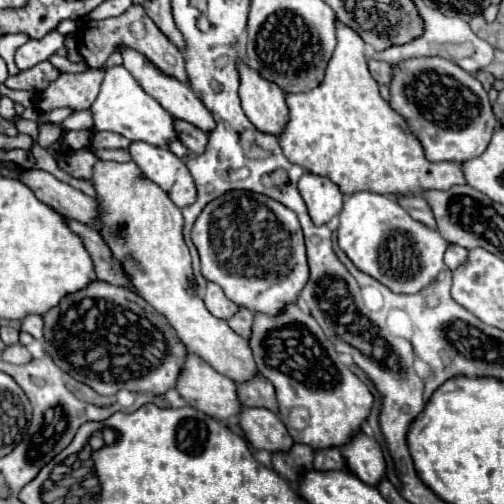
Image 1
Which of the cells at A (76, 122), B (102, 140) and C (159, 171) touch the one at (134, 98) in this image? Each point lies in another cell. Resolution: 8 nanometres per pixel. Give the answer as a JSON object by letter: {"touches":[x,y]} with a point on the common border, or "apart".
{"A":{"touches":[93,118]},"B":{"touches":[114,132]},"C":{"touches":[149,144]}}

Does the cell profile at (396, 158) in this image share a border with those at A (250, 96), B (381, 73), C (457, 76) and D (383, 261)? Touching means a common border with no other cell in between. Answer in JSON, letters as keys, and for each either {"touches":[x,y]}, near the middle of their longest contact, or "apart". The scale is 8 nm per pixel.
{"A":{"touches":[287,114]},"B":{"touches":[370,72]},"C":{"touches":[417,138]},"D":{"touches":[371,192]}}

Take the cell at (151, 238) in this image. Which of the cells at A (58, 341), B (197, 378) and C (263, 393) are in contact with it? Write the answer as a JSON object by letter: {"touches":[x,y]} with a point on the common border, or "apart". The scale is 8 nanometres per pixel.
{"A":{"touches":[164,317]},"B":{"touches":[212,366]},"C":{"touches":[247,380]}}

